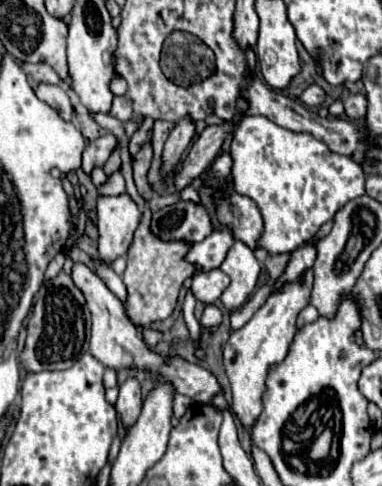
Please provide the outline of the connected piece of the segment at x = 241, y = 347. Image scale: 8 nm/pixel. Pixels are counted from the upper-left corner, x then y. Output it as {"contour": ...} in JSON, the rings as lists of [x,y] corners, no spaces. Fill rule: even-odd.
{"contour":[[[306,269],[298,281],[284,283],[266,299],[266,303],[254,313],[254,317],[238,331],[232,331],[224,347],[224,367],[232,387],[232,403],[228,405],[221,394],[213,398],[213,405],[219,410],[228,409],[240,417],[246,427],[252,427],[262,411],[264,379],[272,363],[280,363],[296,335],[296,317],[310,303],[312,291],[312,269]]]}

